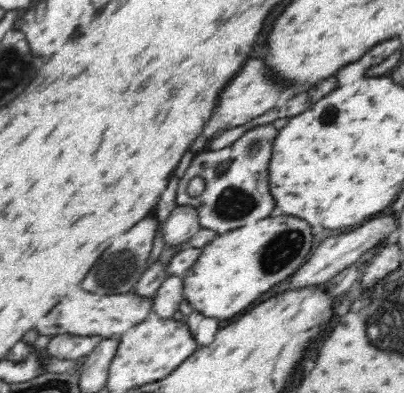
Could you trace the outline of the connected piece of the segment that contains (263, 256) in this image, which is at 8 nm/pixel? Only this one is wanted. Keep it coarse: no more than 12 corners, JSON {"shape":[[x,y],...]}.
{"shape":[[281,213],[219,234],[183,297],[227,323],[307,261],[309,223]]}

